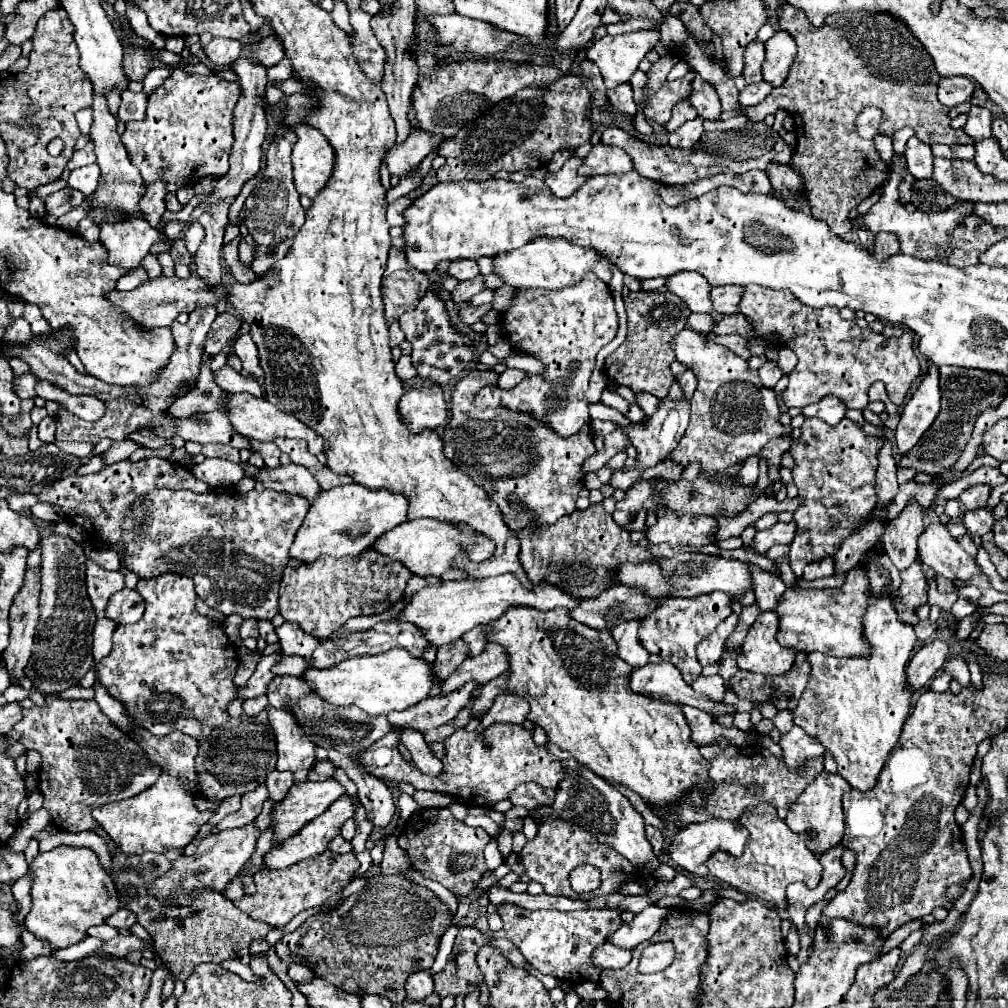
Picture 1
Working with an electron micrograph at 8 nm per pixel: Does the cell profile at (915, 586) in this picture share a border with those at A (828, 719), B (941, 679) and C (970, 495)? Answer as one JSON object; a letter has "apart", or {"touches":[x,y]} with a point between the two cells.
{"A":{"touches":[899,617]},"B":"apart","C":"apart"}

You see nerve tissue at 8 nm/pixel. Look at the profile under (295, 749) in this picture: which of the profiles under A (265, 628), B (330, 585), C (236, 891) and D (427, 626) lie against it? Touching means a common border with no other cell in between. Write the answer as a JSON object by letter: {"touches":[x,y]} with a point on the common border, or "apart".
{"A":"apart","B":"apart","C":"apart","D":"apart"}

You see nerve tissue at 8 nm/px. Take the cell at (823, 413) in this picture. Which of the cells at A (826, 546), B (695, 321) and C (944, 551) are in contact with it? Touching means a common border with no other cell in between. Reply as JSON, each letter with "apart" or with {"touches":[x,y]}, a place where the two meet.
{"A":{"touches":[826,422]},"B":"apart","C":"apart"}

